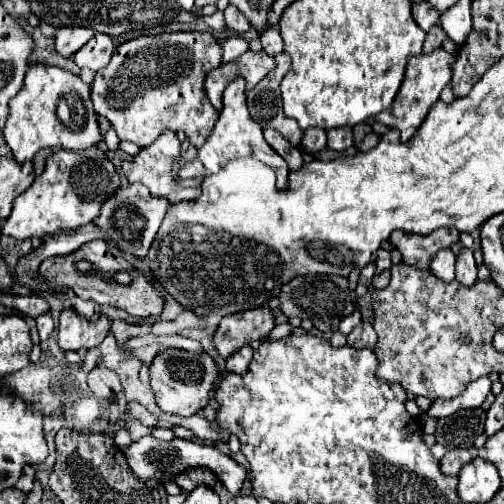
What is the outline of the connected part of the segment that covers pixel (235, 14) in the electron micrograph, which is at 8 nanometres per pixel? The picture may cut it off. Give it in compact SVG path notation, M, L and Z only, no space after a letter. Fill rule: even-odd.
M229 4L227 10L225 10L225 22L227 22L227 28L229 28L229 30L239 32L239 34L243 34L243 32L247 32L247 30L251 28L249 20L247 20L247 18L237 10L237 6L233 6L233 4Z

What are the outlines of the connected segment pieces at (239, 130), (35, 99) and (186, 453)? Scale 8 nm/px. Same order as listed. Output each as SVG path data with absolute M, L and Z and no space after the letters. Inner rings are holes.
M239 76L223 92L223 110L221 110L221 116L219 116L219 120L215 124L213 134L209 136L209 142L205 142L205 146L199 148L197 158L189 166L179 168L179 176L181 178L209 176L209 174L219 172L229 160L241 158L241 156L251 156L251 158L257 158L257 160L265 162L267 166L271 166L277 172L277 186L281 190L287 188L287 182L289 182L289 178L287 178L289 176L289 166L285 166L285 160L265 142L263 128L249 116L247 102L245 102L245 80Z
M33 64L25 74L25 84L15 98L9 100L9 116L3 128L5 142L11 146L17 162L31 160L41 148L53 150L87 150L95 146L103 136L97 126L97 114L91 104L91 88L81 82L77 74L71 74L57 66ZM61 98L69 108L69 126L57 116Z
M145 436L137 442L133 442L127 450L125 450L127 462L131 466L131 470L137 474L137 478L145 478L145 482L149 480L173 480L173 476L177 472L183 472L187 468L193 466L205 466L211 472L215 472L221 482L225 484L225 488L233 494L239 496L243 482L247 478L247 470L235 462L231 456L227 456L225 452L221 452L217 446L207 446L207 444L197 444L195 440L181 440L181 438L173 438L169 442L159 442L153 436Z

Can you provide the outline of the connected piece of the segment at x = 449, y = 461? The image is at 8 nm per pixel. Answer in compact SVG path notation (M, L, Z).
M467 448L467 450L451 450L441 460L441 472L447 474L447 476L457 476L459 470L465 464L469 464L473 458L475 458L475 452L471 452L471 448Z

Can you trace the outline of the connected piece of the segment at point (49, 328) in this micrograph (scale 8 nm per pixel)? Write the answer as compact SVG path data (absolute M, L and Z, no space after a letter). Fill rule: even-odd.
M41 314L35 320L37 320L37 330L39 330L41 340L47 340L49 334L53 332L53 318L51 318L51 314Z

